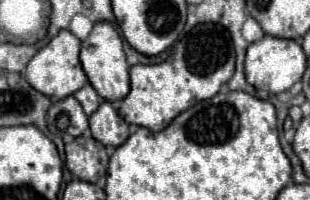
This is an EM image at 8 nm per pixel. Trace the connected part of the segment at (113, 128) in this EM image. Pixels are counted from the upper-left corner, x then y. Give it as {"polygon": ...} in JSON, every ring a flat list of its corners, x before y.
{"polygon":[[102,102,100,108,90,116,92,138,104,146,120,146,130,136,130,126,118,116,110,102]]}

